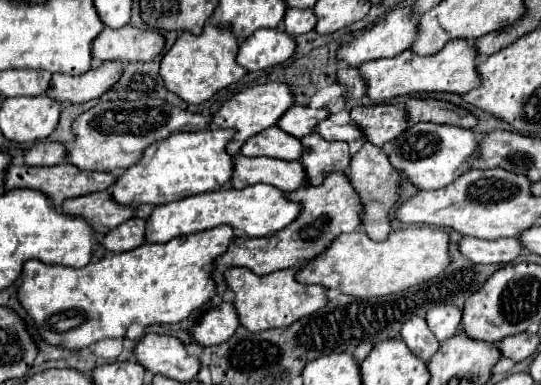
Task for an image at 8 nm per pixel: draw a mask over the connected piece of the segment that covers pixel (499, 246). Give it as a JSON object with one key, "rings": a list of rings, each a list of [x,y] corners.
{"rings":[[[462,237],[458,243],[458,251],[472,263],[506,265],[520,255],[522,243],[518,239],[484,241],[484,239],[474,239],[474,237]]]}

